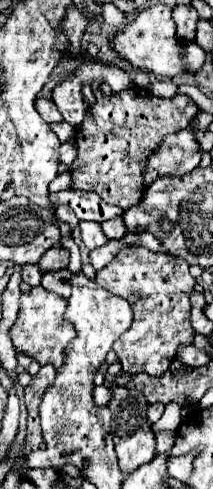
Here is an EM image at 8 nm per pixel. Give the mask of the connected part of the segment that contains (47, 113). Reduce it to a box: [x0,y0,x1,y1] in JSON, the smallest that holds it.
[36,98,62,124]

